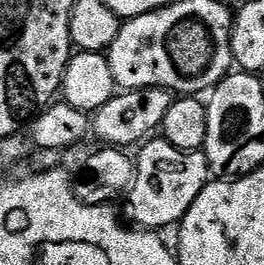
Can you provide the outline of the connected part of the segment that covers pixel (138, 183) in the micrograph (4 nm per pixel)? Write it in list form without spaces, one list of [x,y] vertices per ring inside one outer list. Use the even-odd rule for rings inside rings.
[[[162,139],[148,140],[139,151],[139,157],[137,153],[135,161],[135,182],[129,194],[131,217],[135,220],[132,222],[147,231],[164,231],[163,229],[169,228],[170,225],[171,228],[178,226],[189,211],[189,207],[193,207],[197,195],[201,195],[201,191],[209,184],[207,157],[202,151],[186,153]]]

